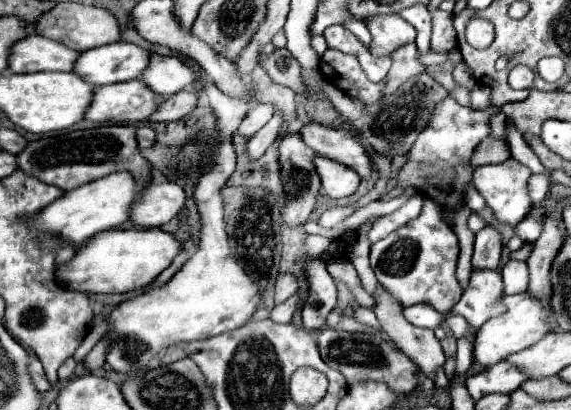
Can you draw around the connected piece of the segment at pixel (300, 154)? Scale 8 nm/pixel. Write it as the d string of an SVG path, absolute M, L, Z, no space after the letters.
M287 133L279 145L281 151L281 169L283 169L283 187L287 193L289 203L283 209L283 221L287 223L287 227L295 227L295 225L303 225L307 221L307 217L311 215L311 211L315 209L315 199L321 191L321 181L317 175L317 169L313 165L313 157L317 157L317 153L303 143L301 133Z

